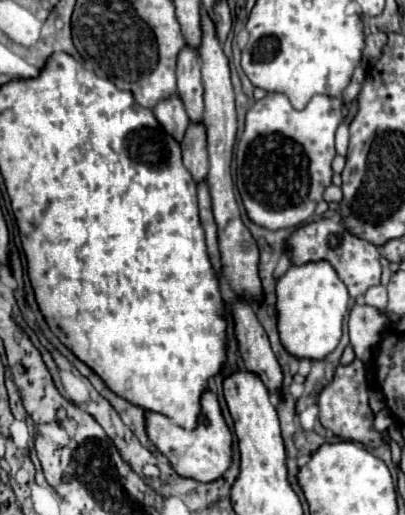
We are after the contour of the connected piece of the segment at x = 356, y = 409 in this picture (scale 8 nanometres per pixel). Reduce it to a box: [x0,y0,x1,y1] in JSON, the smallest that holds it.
[319,360,383,448]

